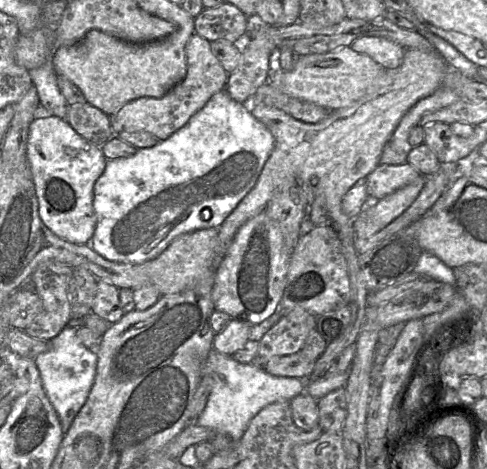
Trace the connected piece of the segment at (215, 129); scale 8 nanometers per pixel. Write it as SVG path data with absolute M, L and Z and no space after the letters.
M223 89L213 95L205 106L190 118L186 125L167 139L158 141L153 147L137 149L136 153L130 157L107 160L106 168L96 181L93 190L93 208L96 215L96 227L89 244L91 248L110 261L142 264L159 256L176 237L182 234L207 228L218 229L242 199L256 185L263 167L274 148L275 140L273 135L262 122L252 115L247 105L247 103L242 104L233 100L227 90Z

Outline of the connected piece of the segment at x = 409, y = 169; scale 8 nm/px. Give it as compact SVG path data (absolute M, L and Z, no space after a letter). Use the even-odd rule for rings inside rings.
M408 162L401 165L379 164L365 178L368 196L380 200L410 184L420 175Z

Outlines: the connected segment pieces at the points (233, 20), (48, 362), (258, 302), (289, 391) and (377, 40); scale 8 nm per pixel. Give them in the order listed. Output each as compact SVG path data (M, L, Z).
M223 2L214 8L204 8L195 18L195 33L208 41L225 40L240 43L247 31L248 16L235 5Z
M71 319L68 326L49 341L50 348L34 358L42 386L60 419L64 434L86 403L97 368L96 352L84 346L76 334L76 328L81 325L81 320Z
M265 211L249 219L239 228L216 268L212 289L215 310L250 325L269 318L283 296L291 255L279 225Z
M212 349L202 367L202 376L209 375L213 385L207 404L195 424L214 430L215 436L210 441L215 450L224 451L233 448L245 433L250 421L265 406L281 401L290 401L305 391L305 381L296 377L274 376L252 363L240 363L233 356L222 354Z
M379 36L360 37L348 47L371 57L384 69L397 68L402 63L406 51L401 45Z

